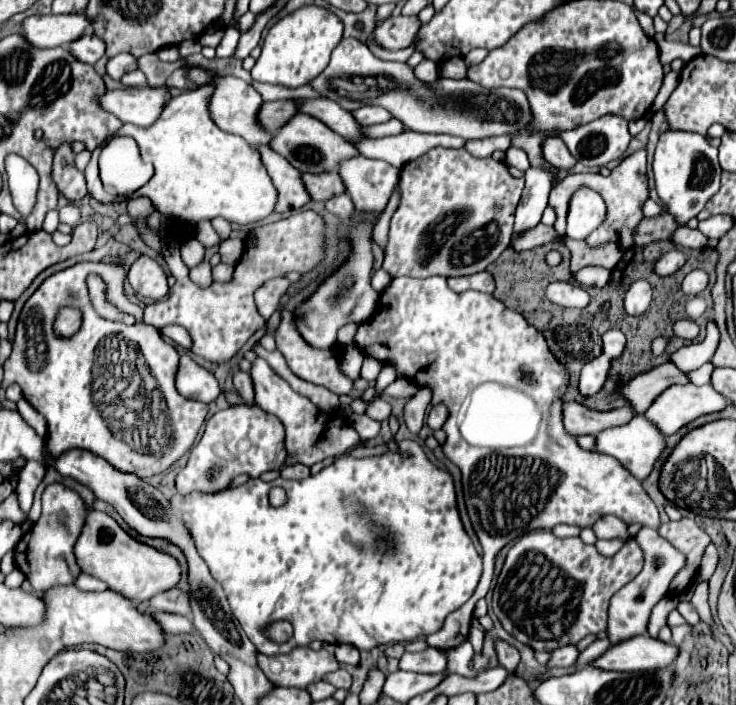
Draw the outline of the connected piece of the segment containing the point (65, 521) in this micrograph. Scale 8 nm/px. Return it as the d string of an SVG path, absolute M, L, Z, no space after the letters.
M58 483L46 487L42 495L42 515L38 523L34 523L34 527L20 539L20 545L16 545L16 565L24 571L36 593L44 593L50 587L58 585L72 585L74 579L78 579L78 575L82 573L76 563L74 545L78 541L78 535L82 533L88 513L90 507L76 491L66 489Z

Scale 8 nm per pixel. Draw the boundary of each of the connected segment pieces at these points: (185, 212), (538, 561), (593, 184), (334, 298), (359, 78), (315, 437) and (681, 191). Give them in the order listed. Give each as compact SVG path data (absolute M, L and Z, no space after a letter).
M210 87L188 91L172 97L158 123L148 129L124 125L116 135L132 137L144 161L152 161L154 175L134 195L150 197L156 209L182 223L198 223L204 219L224 217L230 223L258 223L266 219L278 199L272 179L262 167L262 157L238 135L224 133L210 119L206 107Z
M528 531L508 551L504 569L494 587L492 609L502 621L504 629L534 651L554 651L564 645L576 645L586 635L606 631L606 611L610 597L642 571L642 563L644 555L634 539L626 541L616 555L604 557L594 545L584 545L580 537L560 539L552 531Z
M636 151L632 155L628 155L608 177L600 175L600 173L568 173L562 183L558 183L552 193L550 193L550 205L556 209L556 223L554 229L564 235L566 231L566 211L570 207L570 195L578 189L578 187L590 187L594 191L598 191L608 207L608 215L606 221L600 229L595 230L586 239L590 247L600 247L606 243L618 243L622 245L622 249L630 249L634 245L634 231L638 227L638 223L644 219L642 213L642 205L648 201L648 177L646 177L646 151Z
M356 213L356 221L354 225L350 225L348 229L348 237L354 243L354 253L350 255L350 259L344 263L344 267L340 267L330 279L326 279L316 293L302 305L312 305L312 309L302 309L300 321L298 321L298 329L302 333L302 337L314 345L314 347L330 347L336 343L336 331L348 323L348 321L364 321L370 313L376 311L378 307L378 293L372 289L370 285L370 271L372 271L372 223L368 217L360 217Z
M342 39L334 49L328 67L310 85L348 111L356 111L364 105L380 105L388 109L392 117L400 119L406 131L482 139L512 133L530 121L528 99L518 89L486 89L470 79L446 77L424 83L414 75L414 69L408 63L382 61L372 55L366 43L356 39Z
M264 359L252 363L252 381L256 391L256 403L266 411L276 415L286 427L286 465L314 465L326 457L338 457L360 445L360 435L350 427L350 423L338 411L320 411L308 397L296 393Z
M666 131L660 135L654 153L654 179L656 191L664 201L668 213L672 213L678 225L686 225L690 217L696 217L706 201L720 189L720 163L718 149L710 145L706 135L692 131Z

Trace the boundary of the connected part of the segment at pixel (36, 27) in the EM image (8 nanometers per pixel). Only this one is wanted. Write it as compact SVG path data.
M84 13L78 15L32 15L20 23L20 35L36 49L60 47L78 39L90 27Z

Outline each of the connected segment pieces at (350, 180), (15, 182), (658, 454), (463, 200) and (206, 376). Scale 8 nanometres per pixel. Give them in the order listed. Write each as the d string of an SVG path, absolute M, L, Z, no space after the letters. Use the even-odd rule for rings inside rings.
M362 155L342 163L340 177L356 205L356 211L370 217L380 217L384 213L398 183L396 167L386 161L370 161Z
M10 154L6 157L6 173L14 205L22 215L22 219L18 221L18 225L10 233L10 237L18 237L18 235L26 233L24 219L34 209L39 186L39 175L32 165L17 154Z
M638 415L622 427L612 427L608 431L598 433L596 451L616 457L636 479L644 481L650 475L650 471L658 465L658 461L662 459L662 455L666 451L666 435L662 435L662 431L658 431L658 427L654 427L654 423L650 423L650 419L646 419L644 415Z
M434 147L426 155L404 165L398 187L400 203L390 221L388 247L382 267L392 277L462 277L484 271L510 245L514 209L524 189L524 179L514 179L506 171L506 165L502 161L494 161L492 157L476 159L466 149Z
M190 355L180 357L178 375L176 375L176 389L186 399L198 399L204 403L214 401L220 395L218 381L214 373L192 361Z

